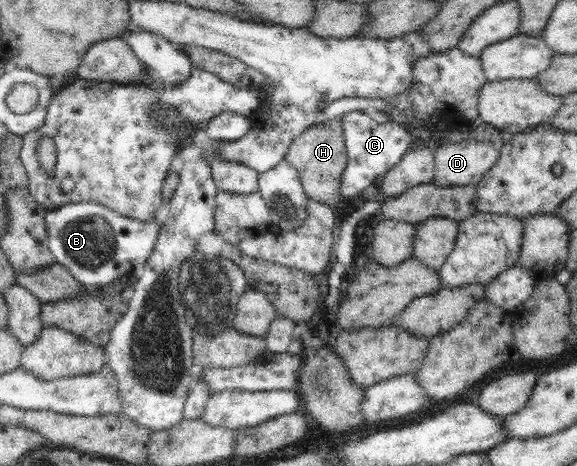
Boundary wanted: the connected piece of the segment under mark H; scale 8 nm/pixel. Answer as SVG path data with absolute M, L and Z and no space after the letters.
M332 119L308 127L299 137L288 146L285 161L295 168L300 183L309 199L325 203L340 201L340 179L346 168L348 157L343 139L341 119Z

